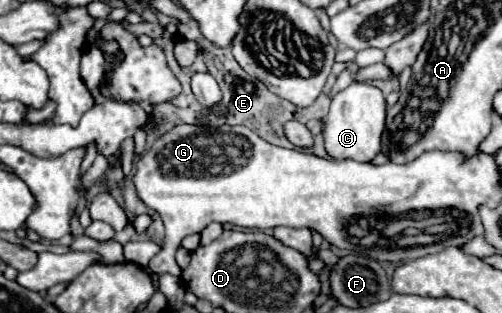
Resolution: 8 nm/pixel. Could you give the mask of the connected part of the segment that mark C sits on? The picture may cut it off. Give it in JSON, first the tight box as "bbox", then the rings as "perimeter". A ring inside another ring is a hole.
{"bbox":[325,83,385,161],"perimeter":[[[351,83],[347,89],[339,91],[333,101],[329,115],[325,117],[325,149],[329,157],[353,159],[353,161],[373,161],[381,151],[381,135],[385,129],[385,97],[375,85]]]}

